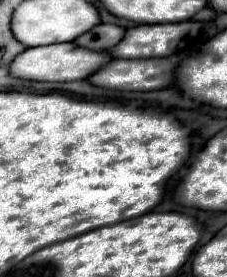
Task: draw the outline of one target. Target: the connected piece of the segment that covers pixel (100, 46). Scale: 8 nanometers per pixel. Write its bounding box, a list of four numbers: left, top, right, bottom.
[75,23,127,51]

